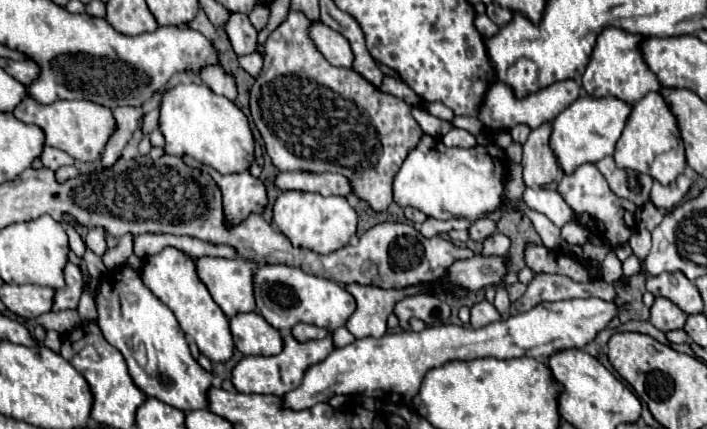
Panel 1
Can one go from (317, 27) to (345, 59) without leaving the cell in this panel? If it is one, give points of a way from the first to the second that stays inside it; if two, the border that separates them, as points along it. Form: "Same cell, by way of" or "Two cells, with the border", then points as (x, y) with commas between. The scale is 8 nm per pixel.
Same cell, by way of (330, 41)

